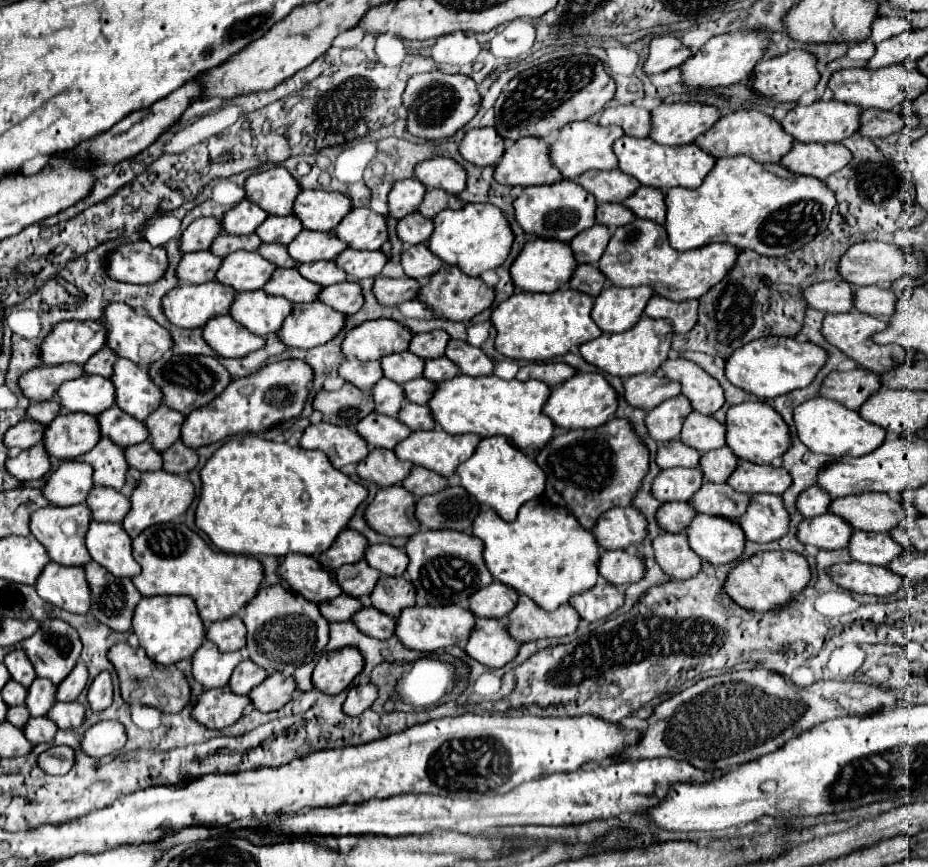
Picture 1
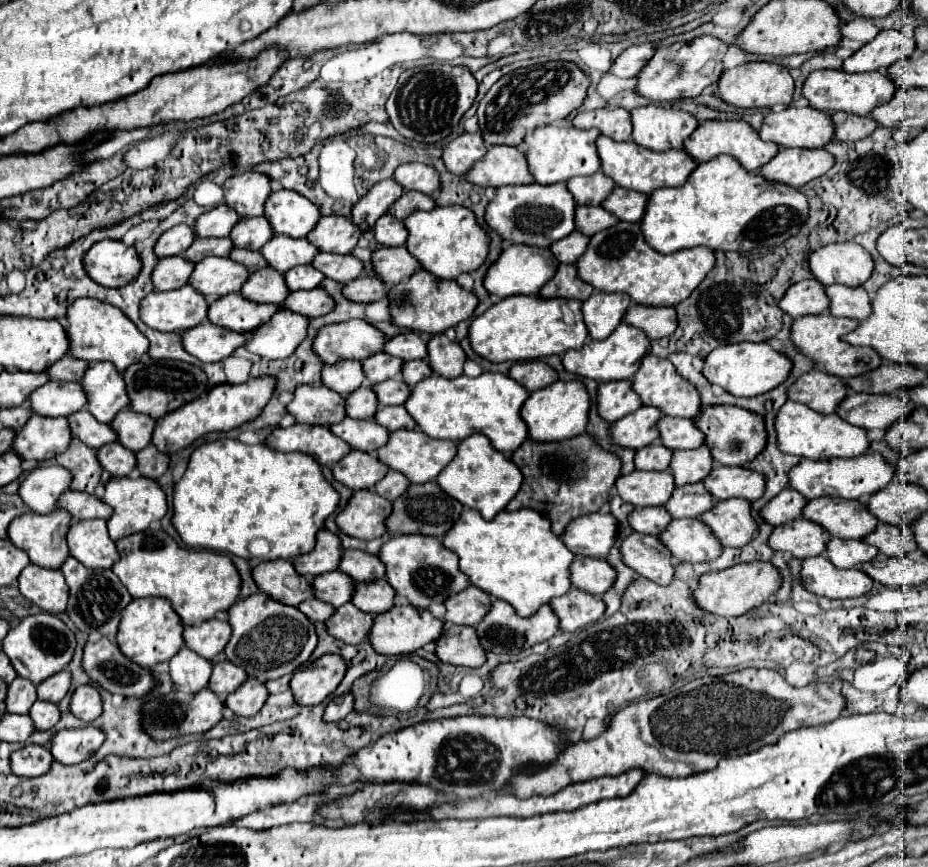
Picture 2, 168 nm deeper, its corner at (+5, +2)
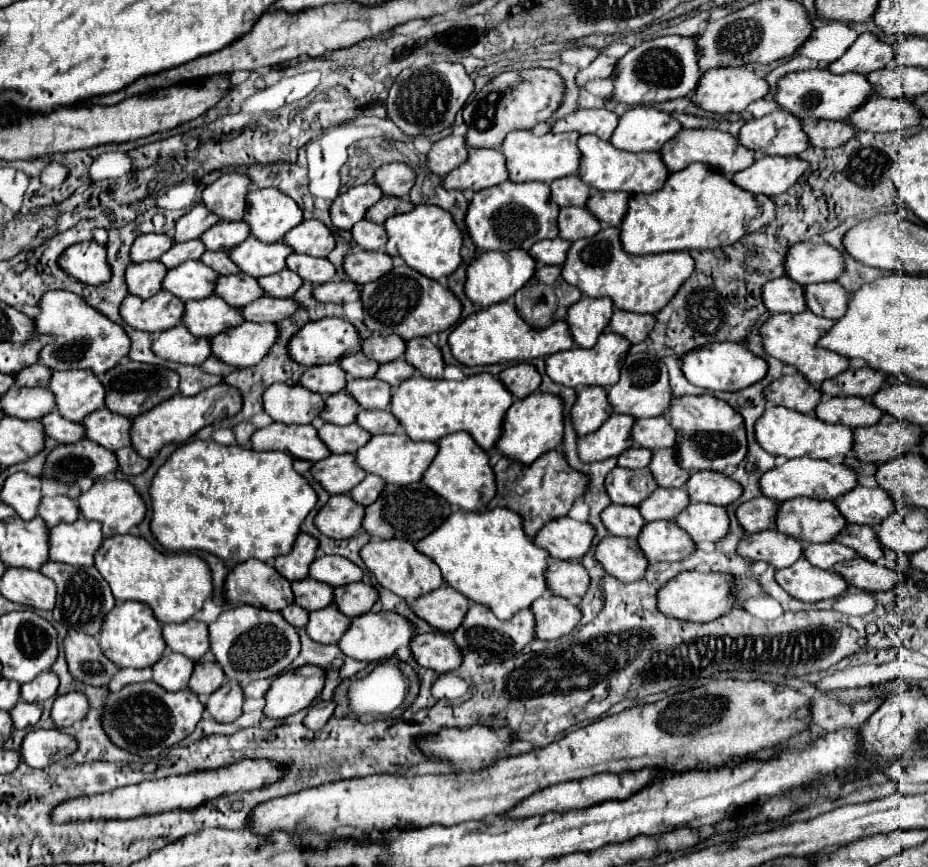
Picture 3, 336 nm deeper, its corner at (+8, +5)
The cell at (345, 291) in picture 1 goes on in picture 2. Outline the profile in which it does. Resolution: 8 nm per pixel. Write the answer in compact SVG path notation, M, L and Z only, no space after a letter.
M314 288L314 290L290 292L280 308L302 314L306 318L316 318L328 314L334 308L334 302L322 288Z

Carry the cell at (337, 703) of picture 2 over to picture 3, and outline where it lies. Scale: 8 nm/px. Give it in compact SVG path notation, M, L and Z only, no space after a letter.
M317 701L311 711L307 713L305 717L305 725L311 729L311 731L319 731L331 717L333 717L333 711L335 711L335 701Z

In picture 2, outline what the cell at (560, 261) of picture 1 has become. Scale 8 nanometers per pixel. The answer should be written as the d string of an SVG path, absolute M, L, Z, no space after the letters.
M512 244L508 246L494 264L490 264L486 276L484 276L484 286L490 294L496 294L498 298L508 298L508 296L518 296L518 294L528 294L534 296L542 284L546 284L556 270L558 262L554 260L550 250L544 248L534 248L526 244Z

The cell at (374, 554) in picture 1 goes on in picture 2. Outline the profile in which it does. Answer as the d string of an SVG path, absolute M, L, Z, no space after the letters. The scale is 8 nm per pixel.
M344 550L338 570L348 574L354 582L372 582L384 578L384 564L378 560L378 556L362 550Z

